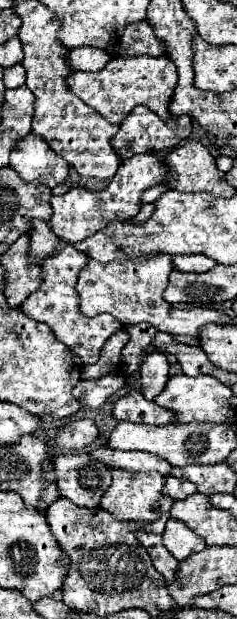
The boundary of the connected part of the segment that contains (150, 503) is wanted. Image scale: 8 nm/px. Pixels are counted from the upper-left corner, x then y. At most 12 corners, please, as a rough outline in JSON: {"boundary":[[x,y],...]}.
{"boundary":[[113,469],[101,509],[119,521],[171,511],[155,473]]}

